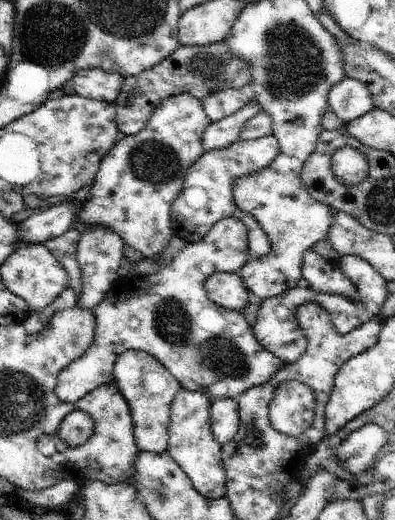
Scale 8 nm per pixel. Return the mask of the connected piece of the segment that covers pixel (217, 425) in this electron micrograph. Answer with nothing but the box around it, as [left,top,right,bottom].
[210,398,240,445]

